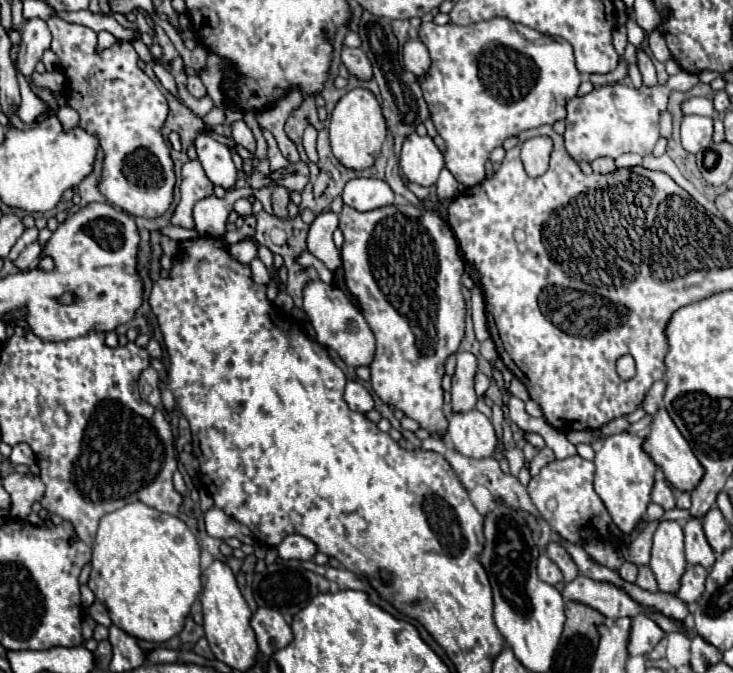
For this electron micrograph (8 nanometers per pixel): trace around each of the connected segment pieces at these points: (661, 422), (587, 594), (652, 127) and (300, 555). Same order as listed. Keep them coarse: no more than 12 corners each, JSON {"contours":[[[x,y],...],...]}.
{"contours":[[[666,413],[652,417],[644,451],[680,491],[702,465]],[[584,575],[564,583],[562,597],[608,619],[644,611],[620,587]],[[666,85],[598,87],[566,105],[574,161],[652,153],[670,90]],[[288,535],[278,545],[282,559],[312,559],[316,545],[304,535]]]}

